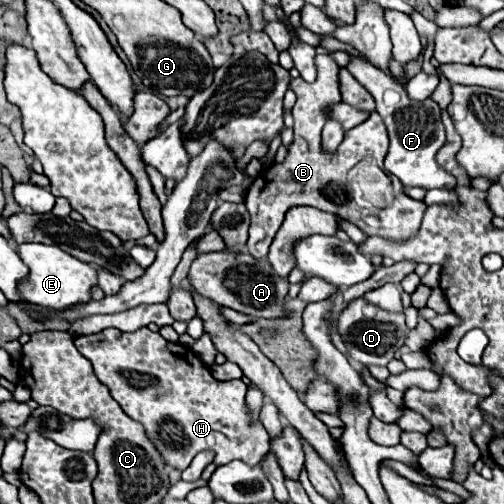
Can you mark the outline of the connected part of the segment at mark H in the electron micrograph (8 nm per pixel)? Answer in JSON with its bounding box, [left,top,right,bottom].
[75,328,269,470]

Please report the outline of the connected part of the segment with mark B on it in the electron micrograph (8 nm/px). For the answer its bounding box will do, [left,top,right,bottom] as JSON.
[245,54,427,260]

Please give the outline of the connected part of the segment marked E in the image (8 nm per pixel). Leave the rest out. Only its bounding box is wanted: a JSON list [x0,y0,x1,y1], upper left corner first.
[17,244,97,312]

